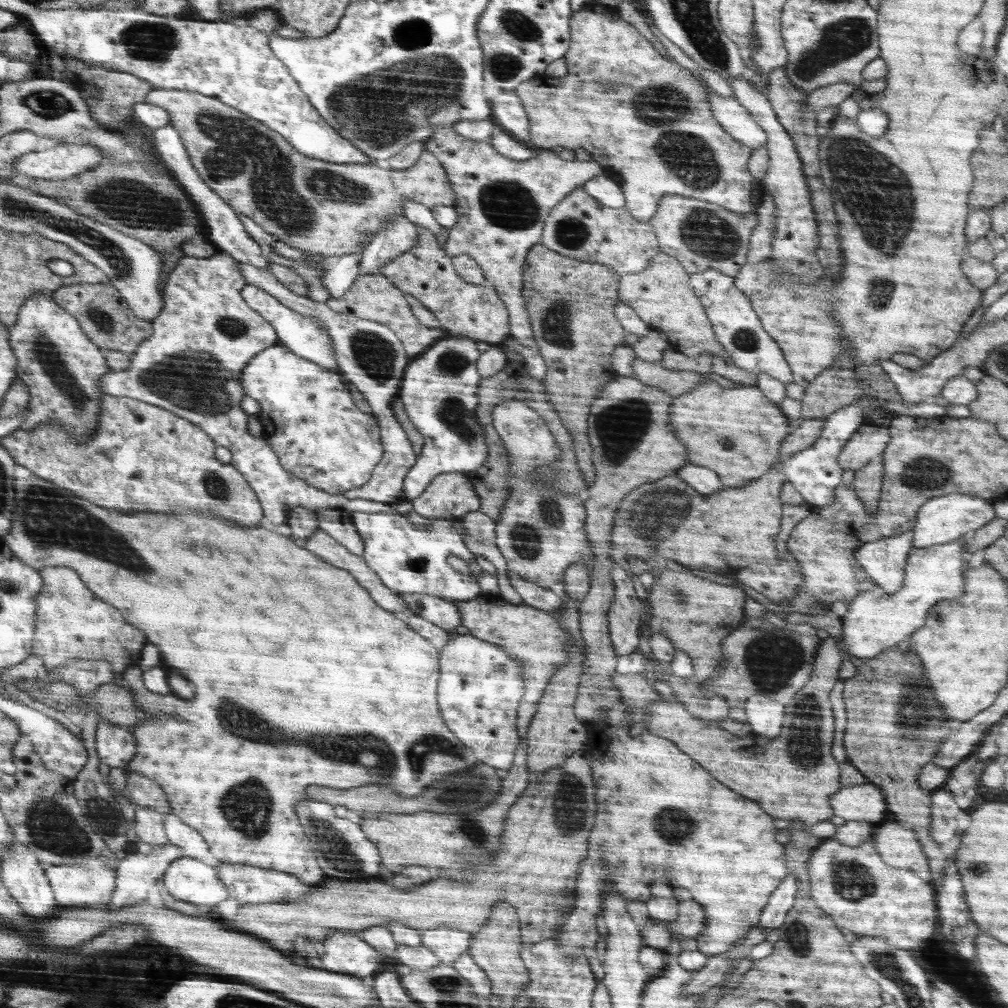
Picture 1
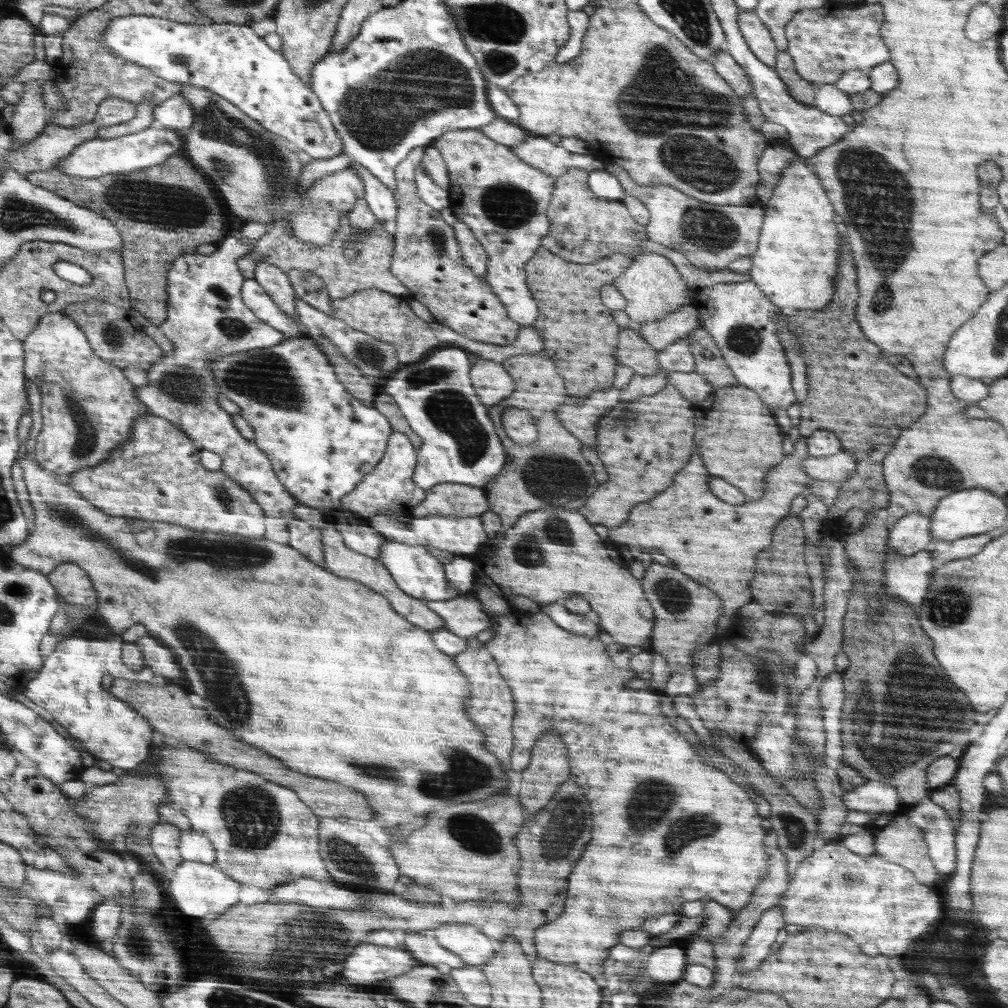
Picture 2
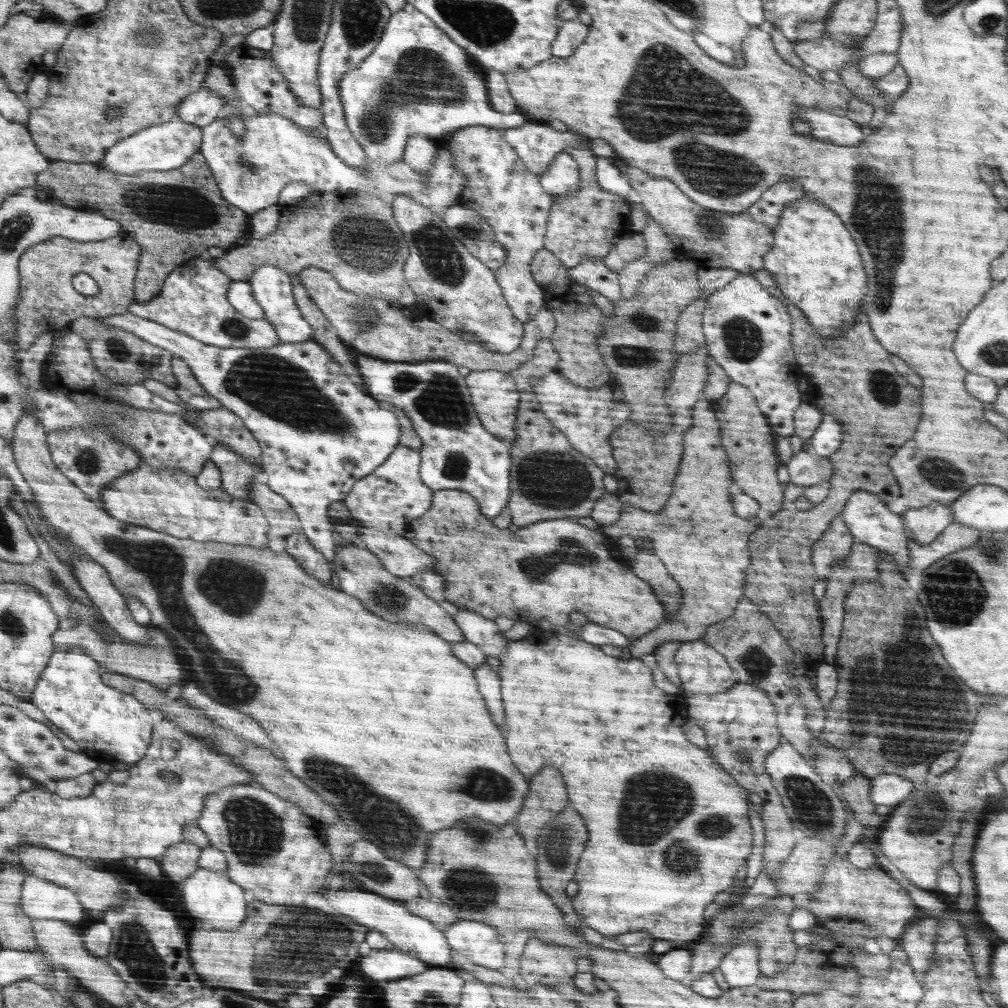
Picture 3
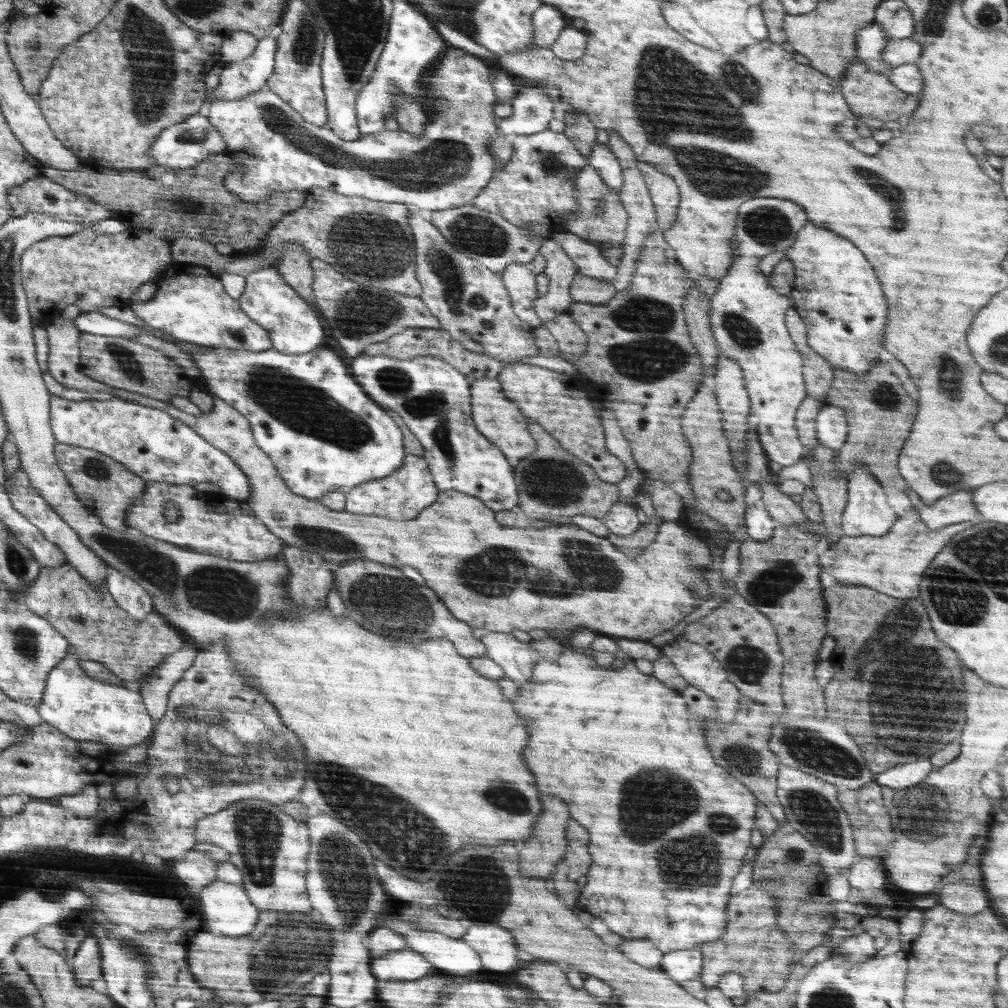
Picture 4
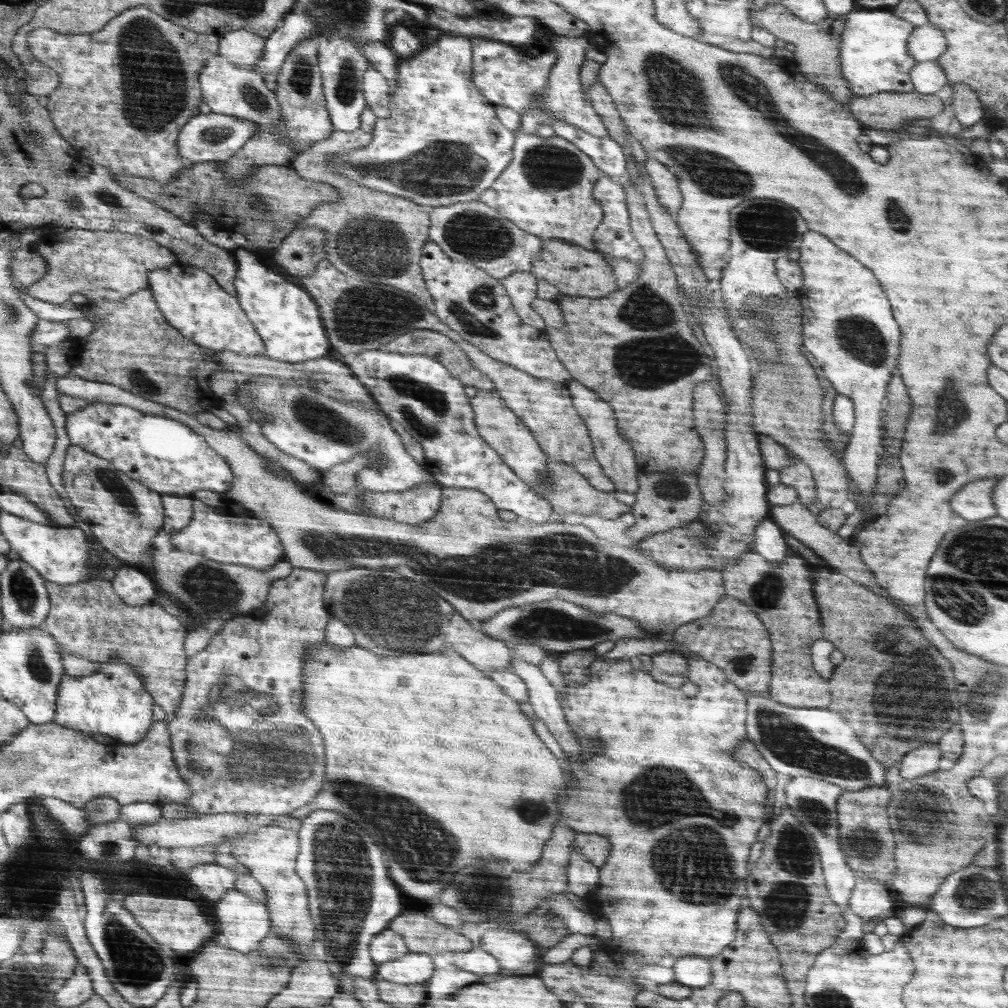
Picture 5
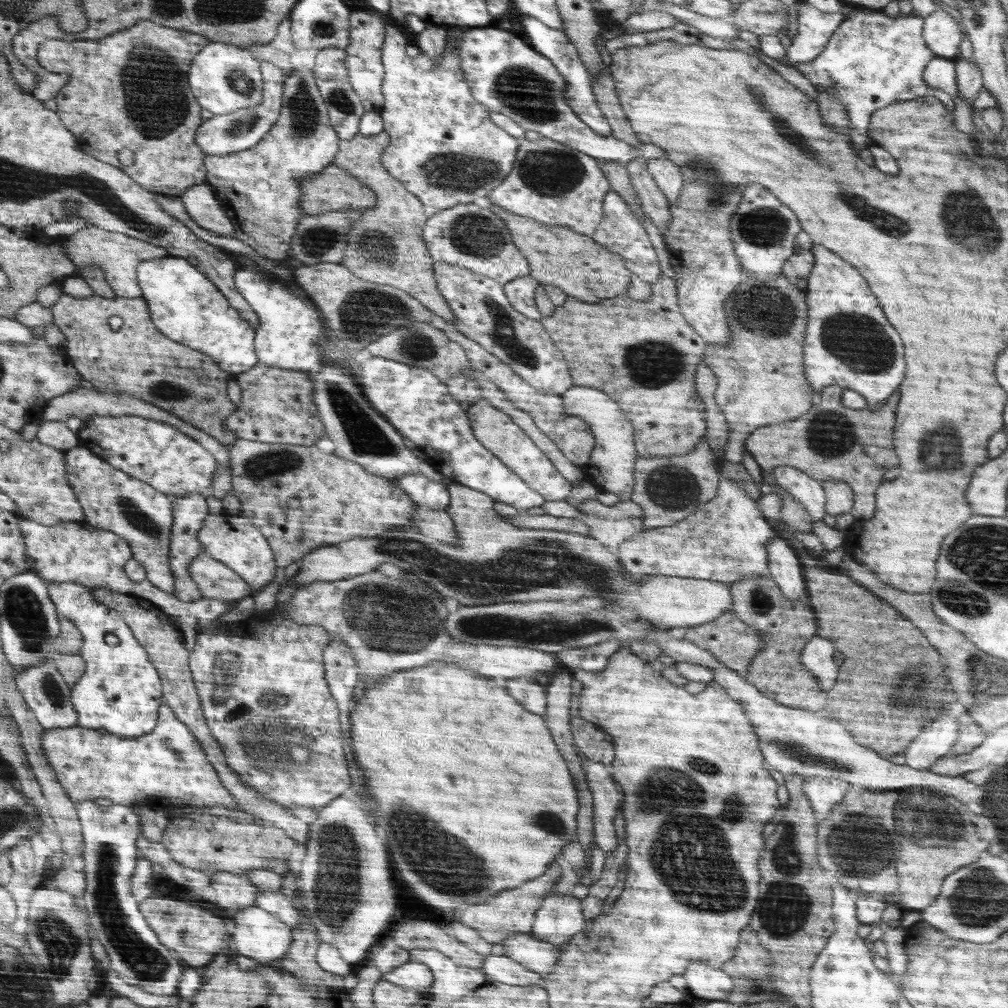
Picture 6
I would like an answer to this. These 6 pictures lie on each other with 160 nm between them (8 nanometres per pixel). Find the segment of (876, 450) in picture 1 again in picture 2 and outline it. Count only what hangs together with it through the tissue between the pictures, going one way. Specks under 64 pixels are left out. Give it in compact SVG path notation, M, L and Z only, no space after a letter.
M841 450L825 457L807 455L801 465L809 478L832 481L840 487L855 473L857 460L852 453Z

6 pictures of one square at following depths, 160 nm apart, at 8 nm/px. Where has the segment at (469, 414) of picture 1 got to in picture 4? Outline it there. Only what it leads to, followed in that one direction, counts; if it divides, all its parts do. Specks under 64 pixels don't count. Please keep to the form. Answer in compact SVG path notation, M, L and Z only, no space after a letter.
M360 354L352 360L352 374L356 374L357 380L363 389L381 407L387 409L393 416L397 416L408 427L410 432L420 441L424 452L421 456L427 461L431 473L435 477L436 487L441 492L457 491L474 496L492 510L494 513L500 510L513 510L520 506L519 486L515 482L514 467L506 455L490 442L475 425L474 415L471 411L471 385L466 377L458 372L451 364L438 357L412 358L412 360L396 360L388 356L368 356Z

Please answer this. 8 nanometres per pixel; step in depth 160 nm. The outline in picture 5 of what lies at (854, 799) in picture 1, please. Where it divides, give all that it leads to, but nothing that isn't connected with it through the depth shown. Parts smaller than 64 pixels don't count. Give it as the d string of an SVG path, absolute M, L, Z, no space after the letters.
M938 744L918 748L912 754L906 754L900 761L900 776L905 779L915 779L929 775L939 770L939 760L940 748L938 748Z

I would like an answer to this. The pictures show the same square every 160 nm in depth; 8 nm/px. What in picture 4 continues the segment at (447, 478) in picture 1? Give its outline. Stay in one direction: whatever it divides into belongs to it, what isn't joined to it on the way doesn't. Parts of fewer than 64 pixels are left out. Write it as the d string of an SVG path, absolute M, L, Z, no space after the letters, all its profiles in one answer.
M70 304L57 315L47 330L49 338L48 375L52 383L76 390L112 391L117 398L160 409L176 419L187 423L192 430L203 435L208 442L230 455L247 474L250 483L250 497L246 504L270 530L283 538L290 546L300 547L304 552L320 555L324 562L339 566L344 562L372 560L386 566L402 568L412 566L423 576L426 586L447 605L457 619L466 621L472 628L482 631L511 634L513 630L528 633L533 629L554 629L554 627L586 627L606 636L650 641L655 636L672 630L679 622L712 596L703 578L703 572L712 566L711 548L697 539L693 530L687 530L682 521L664 522L652 544L636 557L620 554L606 537L594 536L571 522L548 526L548 528L520 529L501 526L495 520L495 513L480 499L457 491L439 494L435 505L428 506L419 517L412 521L392 521L376 516L363 516L344 511L328 509L320 501L298 496L290 489L258 443L248 419L235 407L213 396L213 407L199 415L188 414L170 401L150 398L136 392L112 388L103 382L85 375L79 366L80 351L78 339L82 332L74 326L74 319L81 315L78 306Z

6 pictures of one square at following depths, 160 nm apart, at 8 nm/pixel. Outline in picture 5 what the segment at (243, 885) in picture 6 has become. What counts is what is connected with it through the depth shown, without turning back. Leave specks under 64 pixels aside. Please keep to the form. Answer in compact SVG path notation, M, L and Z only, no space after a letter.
M215 862L212 864L197 864L187 874L192 884L196 885L198 892L209 901L217 901L234 889L236 873L229 868L220 866Z

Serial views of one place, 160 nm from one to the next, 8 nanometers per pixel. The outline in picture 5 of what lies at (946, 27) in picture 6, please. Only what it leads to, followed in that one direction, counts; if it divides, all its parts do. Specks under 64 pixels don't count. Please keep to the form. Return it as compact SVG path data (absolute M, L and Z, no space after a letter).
M928 22L922 27L916 27L908 40L908 53L915 62L935 60L948 48L944 31Z

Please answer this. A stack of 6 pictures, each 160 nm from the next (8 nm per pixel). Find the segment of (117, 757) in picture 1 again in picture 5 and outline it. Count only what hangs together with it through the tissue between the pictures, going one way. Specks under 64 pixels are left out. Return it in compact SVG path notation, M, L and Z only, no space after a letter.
M117 658L117 660L102 662L101 669L96 674L83 677L62 675L56 693L56 710L53 722L88 735L100 732L100 734L106 734L106 736L115 739L116 743L135 744L142 741L152 727L154 702L152 695L147 691L147 687L143 686L143 678L140 678L131 666L132 664L126 664Z

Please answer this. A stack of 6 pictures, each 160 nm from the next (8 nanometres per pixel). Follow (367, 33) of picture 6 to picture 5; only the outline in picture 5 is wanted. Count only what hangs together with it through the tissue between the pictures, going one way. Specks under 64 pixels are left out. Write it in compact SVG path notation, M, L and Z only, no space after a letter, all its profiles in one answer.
M371 66L364 71L363 94L367 101L367 108L373 110L376 118L388 118L389 109L389 85L384 76L376 71L376 66Z

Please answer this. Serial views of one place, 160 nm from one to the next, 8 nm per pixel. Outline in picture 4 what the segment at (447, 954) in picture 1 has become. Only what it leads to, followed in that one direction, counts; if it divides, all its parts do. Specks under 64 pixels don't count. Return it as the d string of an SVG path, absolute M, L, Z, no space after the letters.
M472 922L461 939L477 951L484 972L495 975L518 968L516 941L510 930L495 924Z

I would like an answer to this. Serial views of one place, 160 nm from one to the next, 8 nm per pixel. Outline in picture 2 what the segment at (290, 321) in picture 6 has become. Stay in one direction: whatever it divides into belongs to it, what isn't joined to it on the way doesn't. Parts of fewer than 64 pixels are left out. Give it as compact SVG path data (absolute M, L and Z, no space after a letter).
M258 261L254 279L260 283L260 286L264 287L268 296L272 297L276 304L304 330L303 324L297 320L295 311L296 292L286 271L272 263Z

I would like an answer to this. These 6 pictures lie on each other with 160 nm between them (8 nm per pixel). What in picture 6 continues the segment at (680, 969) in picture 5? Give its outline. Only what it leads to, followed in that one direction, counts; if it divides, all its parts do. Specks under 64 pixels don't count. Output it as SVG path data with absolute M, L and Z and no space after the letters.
M692 962L686 968L684 978L688 982L687 988L690 988L690 992L708 1000L726 1000L724 996L728 996L728 990L734 988L734 981L728 974L704 962Z

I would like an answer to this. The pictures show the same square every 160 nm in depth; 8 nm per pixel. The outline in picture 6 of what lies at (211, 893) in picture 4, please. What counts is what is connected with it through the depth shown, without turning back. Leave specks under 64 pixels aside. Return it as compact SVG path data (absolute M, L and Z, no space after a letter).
M258 905L236 909L230 916L235 922L235 931L231 938L239 954L253 958L260 963L278 961L282 965L281 958L289 951L288 947L292 940L291 927L287 923Z

